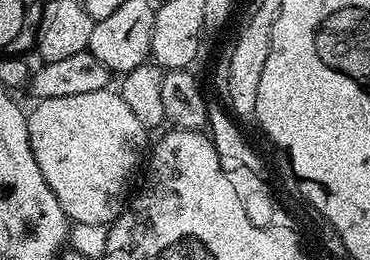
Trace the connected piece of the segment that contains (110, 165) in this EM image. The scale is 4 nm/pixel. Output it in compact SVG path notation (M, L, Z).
M114 90L98 91L97 93L77 93L71 97L53 97L52 99L40 99L35 103L36 107L29 111L27 115L27 128L29 129L29 145L33 149L33 157L37 161L37 169L41 169L41 177L53 189L57 201L61 201L61 209L67 214L68 220L77 223L88 223L97 225L102 223L110 225L115 222L115 218L123 212L125 204L128 202L127 182L131 179L131 174L135 171L135 166L139 163L139 150L143 147L143 135L145 129L137 117L133 117L133 112L129 110L129 105Z

